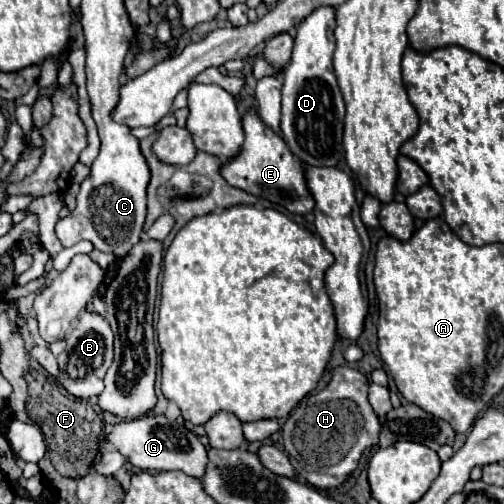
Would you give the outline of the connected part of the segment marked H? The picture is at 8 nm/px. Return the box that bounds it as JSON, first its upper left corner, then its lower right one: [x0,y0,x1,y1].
[282,366,380,490]

